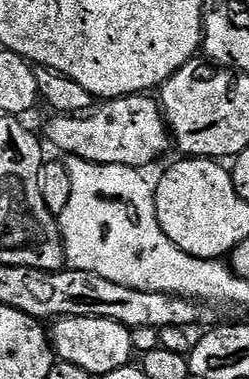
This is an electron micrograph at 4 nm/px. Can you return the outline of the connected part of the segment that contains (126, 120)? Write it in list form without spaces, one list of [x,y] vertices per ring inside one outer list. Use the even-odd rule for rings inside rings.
[[[133,93],[130,97],[112,97],[110,99],[104,100],[102,102],[103,105],[98,109],[98,107],[92,108],[90,112],[86,115],[55,115],[50,119],[51,122],[47,125],[47,137],[46,140],[56,145],[57,148],[63,152],[63,155],[67,157],[80,157],[81,159],[85,159],[89,163],[97,163],[98,165],[124,165],[125,167],[129,167],[130,169],[137,169],[140,171],[146,170],[146,165],[151,165],[155,160],[158,159],[159,156],[162,155],[163,152],[166,151],[167,145],[169,149],[169,130],[167,128],[167,122],[163,116],[163,110],[156,98],[151,95],[144,95],[141,93]]]

